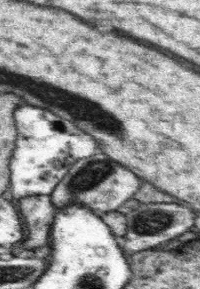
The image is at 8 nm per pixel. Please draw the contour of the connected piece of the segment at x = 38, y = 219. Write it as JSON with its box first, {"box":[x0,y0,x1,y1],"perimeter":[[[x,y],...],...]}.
{"box":[16,195,55,250],"perimeter":[[[50,195],[27,196],[16,200],[16,207],[28,230],[26,240],[22,240],[23,248],[33,250],[49,242],[55,213],[51,202]]]}

